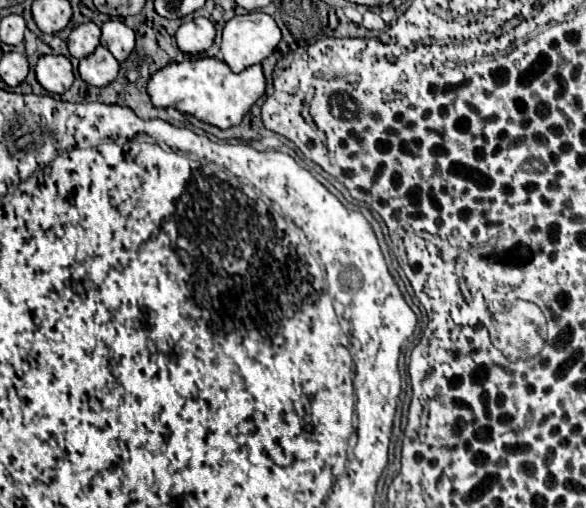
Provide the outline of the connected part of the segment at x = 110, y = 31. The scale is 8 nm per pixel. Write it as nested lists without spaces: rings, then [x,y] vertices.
[[[107,20],[101,24],[101,46],[123,62],[135,46],[135,32],[121,20]]]

